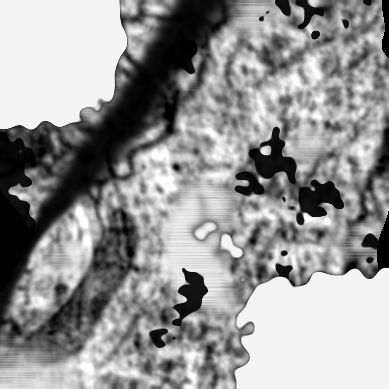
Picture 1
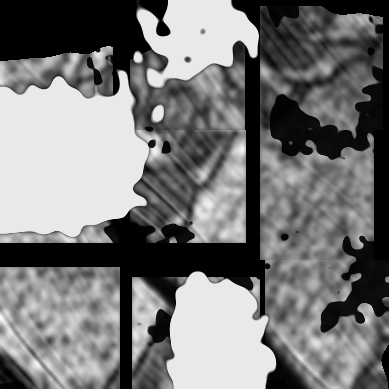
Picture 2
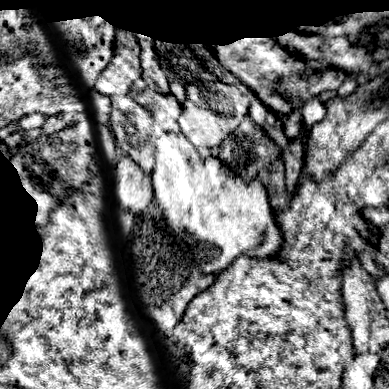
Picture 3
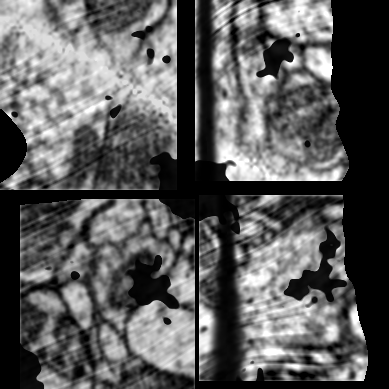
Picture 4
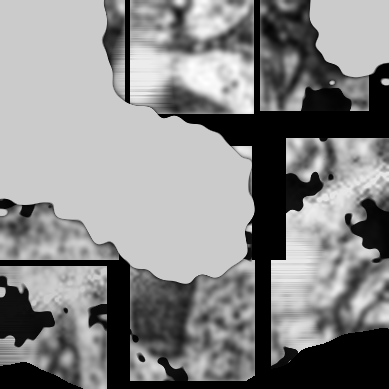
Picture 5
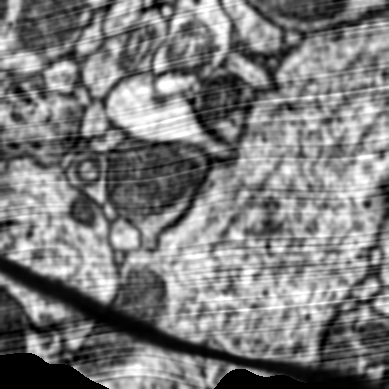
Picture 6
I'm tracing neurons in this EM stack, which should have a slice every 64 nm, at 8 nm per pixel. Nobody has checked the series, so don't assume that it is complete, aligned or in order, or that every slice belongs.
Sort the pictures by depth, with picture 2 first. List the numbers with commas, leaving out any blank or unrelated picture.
2, 1, 6, 4, 3, 5

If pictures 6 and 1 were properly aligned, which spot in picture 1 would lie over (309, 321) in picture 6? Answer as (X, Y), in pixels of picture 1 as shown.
(312, 265)

